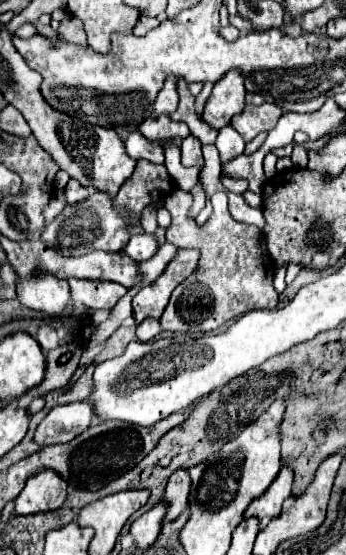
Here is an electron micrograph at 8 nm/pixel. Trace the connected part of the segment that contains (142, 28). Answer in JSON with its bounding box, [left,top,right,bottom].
[133,16,160,37]

